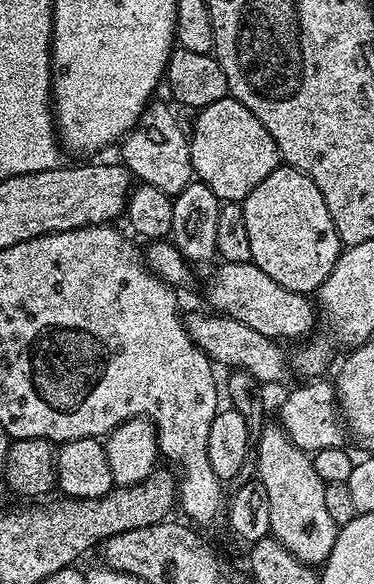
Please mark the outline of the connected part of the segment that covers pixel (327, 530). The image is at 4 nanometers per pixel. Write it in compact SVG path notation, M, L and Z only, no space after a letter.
M271 422L260 434L259 444L253 448L253 464L257 469L257 479L265 486L265 494L269 494L270 535L300 563L326 564L339 528L325 506L325 484L317 478L311 456L297 447L278 423Z

